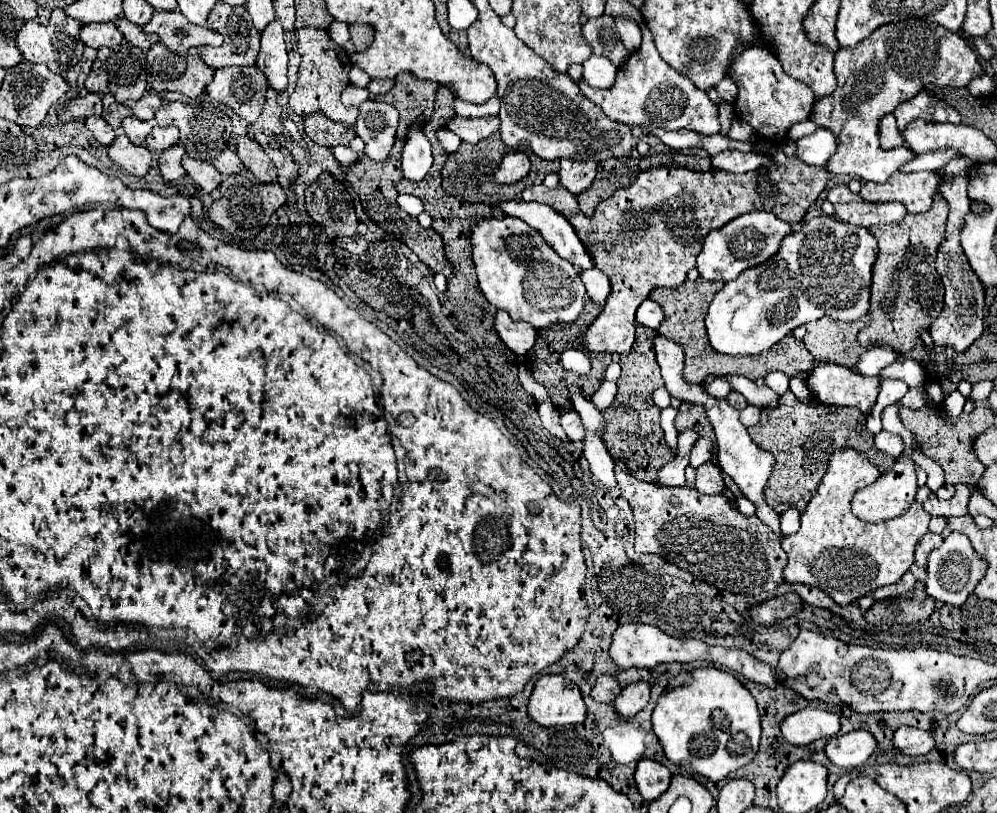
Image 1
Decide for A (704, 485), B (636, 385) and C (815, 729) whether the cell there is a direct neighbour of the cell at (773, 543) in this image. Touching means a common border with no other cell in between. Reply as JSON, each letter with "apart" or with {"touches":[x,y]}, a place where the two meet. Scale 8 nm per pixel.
{"A":{"touches":[706,493]},"B":{"touches":[640,478]},"C":"apart"}

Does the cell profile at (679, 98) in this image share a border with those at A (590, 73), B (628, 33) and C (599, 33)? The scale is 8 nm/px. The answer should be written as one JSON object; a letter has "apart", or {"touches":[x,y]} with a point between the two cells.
{"A":{"touches":[601,87]},"B":{"touches":[640,42]},"C":{"touches":[625,61]}}

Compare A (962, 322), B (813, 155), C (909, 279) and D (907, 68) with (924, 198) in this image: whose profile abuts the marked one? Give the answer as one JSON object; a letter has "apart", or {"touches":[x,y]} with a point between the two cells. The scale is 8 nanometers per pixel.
{"A":{"touches":[942,183]},"B":"apart","C":{"touches":[927,209]},"D":{"touches":[885,181]}}

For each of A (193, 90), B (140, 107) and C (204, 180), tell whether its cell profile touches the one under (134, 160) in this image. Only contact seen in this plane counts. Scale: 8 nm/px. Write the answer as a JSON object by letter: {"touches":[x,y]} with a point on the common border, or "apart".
{"A":"apart","B":"apart","C":"apart"}

